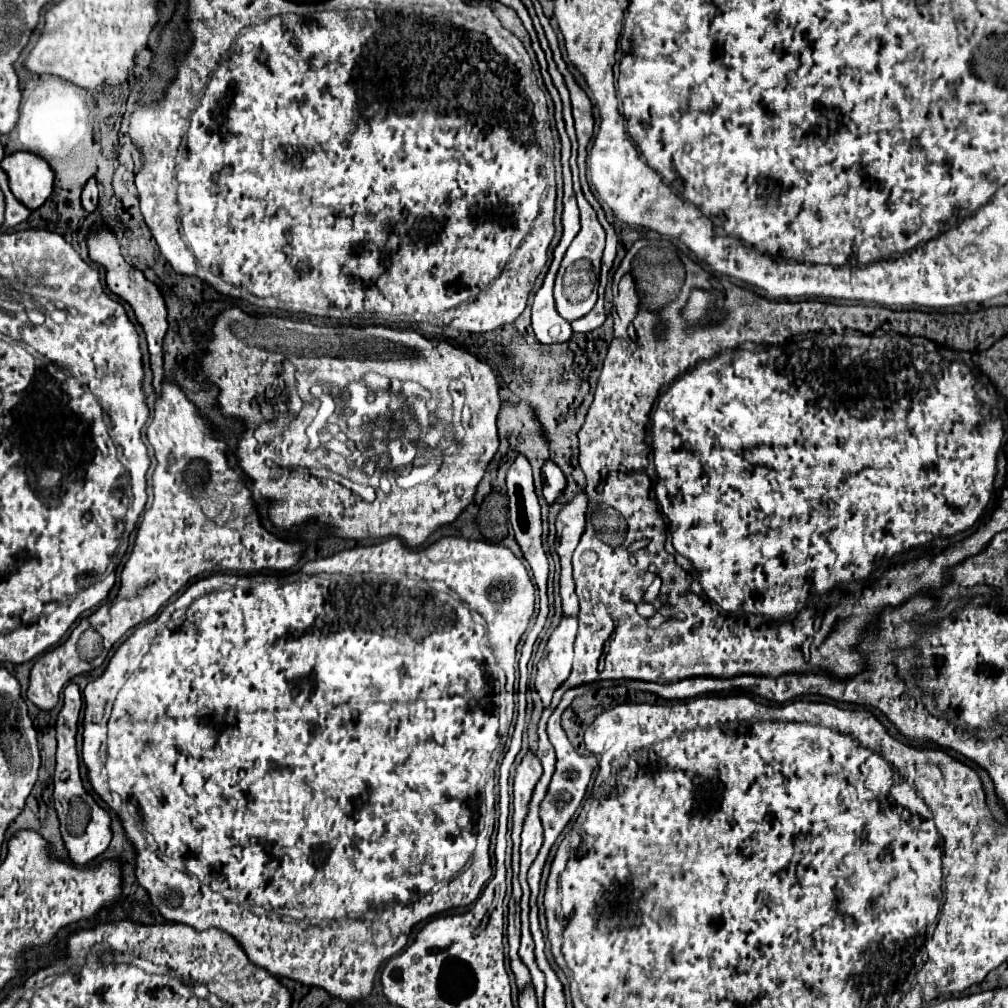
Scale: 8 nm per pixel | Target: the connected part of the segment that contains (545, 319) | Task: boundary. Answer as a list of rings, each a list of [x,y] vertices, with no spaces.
[[[534,296],[532,330],[542,344],[560,344],[572,336],[570,322],[558,314],[554,296]]]

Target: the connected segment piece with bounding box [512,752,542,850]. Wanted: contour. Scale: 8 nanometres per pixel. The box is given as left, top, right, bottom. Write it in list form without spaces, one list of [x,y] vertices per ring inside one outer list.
[[[528,752],[522,762],[516,766],[514,772],[514,792],[512,792],[512,804],[514,804],[514,816],[512,816],[512,842],[514,850],[520,846],[520,832],[522,822],[528,812],[528,802],[534,790],[534,784],[542,776],[542,764],[534,752]]]

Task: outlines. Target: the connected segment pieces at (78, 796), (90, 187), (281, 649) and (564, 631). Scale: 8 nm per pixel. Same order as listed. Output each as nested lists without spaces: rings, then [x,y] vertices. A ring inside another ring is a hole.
[[[70,682],[64,690],[64,706],[56,720],[58,752],[56,752],[56,772],[54,772],[54,804],[56,804],[58,818],[60,818],[60,832],[62,832],[66,848],[68,848],[70,860],[74,864],[86,864],[92,858],[100,856],[112,840],[108,812],[98,806],[98,802],[84,788],[84,782],[80,778],[80,758],[78,758],[78,750],[76,750],[76,730],[78,730],[80,708],[82,708],[80,688],[78,688],[78,684]]]
[[[88,180],[86,182],[86,186],[84,186],[84,190],[82,190],[82,206],[88,210],[88,212],[92,212],[94,208],[96,208],[96,204],[98,204],[98,184],[96,184],[96,180]]]
[[[444,536],[418,550],[406,546],[398,538],[388,538],[372,546],[356,546],[330,557],[309,561],[294,574],[212,574],[200,578],[190,584],[178,600],[170,602],[152,622],[136,628],[126,644],[122,642],[116,648],[104,674],[84,688],[86,716],[82,724],[82,760],[88,766],[92,788],[122,818],[124,830],[136,848],[136,878],[140,886],[148,890],[152,904],[160,914],[166,920],[188,924],[198,932],[208,928],[228,932],[238,940],[250,962],[276,976],[322,986],[328,994],[344,1000],[358,1000],[370,994],[380,964],[406,946],[414,924],[448,908],[472,904],[492,876],[489,846],[494,826],[478,826],[478,810],[482,806],[484,785],[492,783],[495,786],[497,783],[497,766],[503,759],[505,742],[509,739],[508,730],[515,707],[514,654],[534,612],[534,594],[536,588],[524,564],[510,552],[510,548],[500,544]],[[114,698],[116,702],[108,722],[106,752],[102,714],[108,700]],[[116,792],[124,800],[136,802],[141,820],[138,820],[136,806],[124,804]],[[158,848],[168,854],[182,852],[182,858],[172,854],[166,858]]]
[[[562,616],[558,628],[552,632],[552,636],[546,644],[546,656],[538,664],[538,672],[536,672],[536,690],[538,690],[544,706],[550,704],[552,692],[570,674],[576,628],[578,628],[576,616]]]

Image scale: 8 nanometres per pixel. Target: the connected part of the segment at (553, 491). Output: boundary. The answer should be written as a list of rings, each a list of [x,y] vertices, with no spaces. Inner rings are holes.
[[[546,460],[544,462],[542,474],[544,474],[544,490],[542,492],[544,492],[546,502],[552,504],[560,496],[562,488],[566,486],[566,478],[564,478],[560,466],[554,464],[554,460]]]

